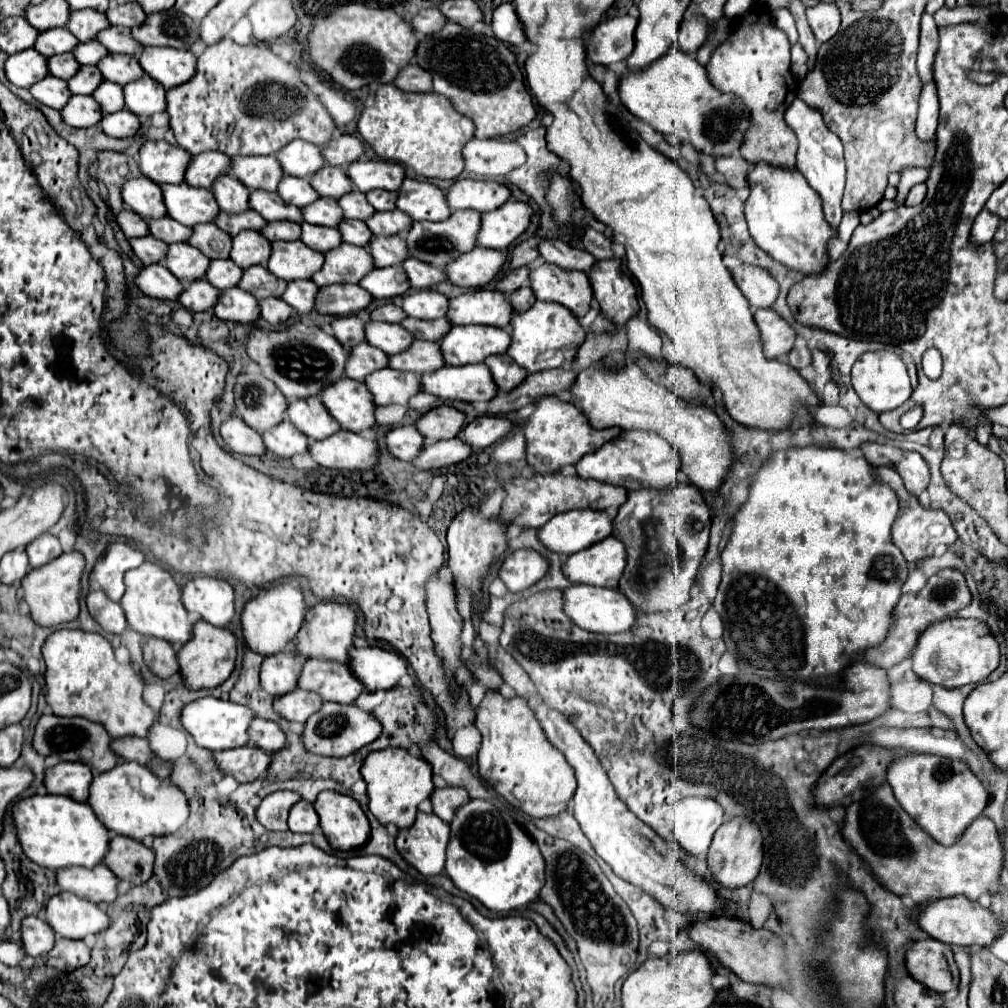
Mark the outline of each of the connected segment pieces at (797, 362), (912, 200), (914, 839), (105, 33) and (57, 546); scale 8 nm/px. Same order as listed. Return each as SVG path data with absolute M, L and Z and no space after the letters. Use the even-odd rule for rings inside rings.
M801 339L799 343L795 343L795 347L787 353L787 363L791 365L791 367L795 367L795 369L803 369L803 367L807 367L807 365L811 365L811 353L809 353L809 349L807 349L807 345L805 345L805 341Z
M919 183L919 185L911 187L911 191L909 191L907 197L905 197L905 205L917 205L917 203L921 203L923 197L925 197L925 193L927 193L925 183Z
M883 785L879 789L873 789L863 801L851 803L845 815L845 827L843 827L843 837L851 841L853 849L861 855L861 859L873 869L873 875L879 883L885 883L885 887L903 897L911 897L917 905L925 905L943 897L953 897L953 895L965 895L973 901L979 901L981 895L991 895L991 885L999 885L1001 871L1003 871L1003 845L1001 845L1001 835L995 827L995 823L989 817L977 817L967 831L959 837L959 841L951 847L945 847L937 841L933 841L895 801L893 791L889 785Z
M111 25L109 29L103 29L101 33L97 33L95 37L101 45L105 45L105 49L109 49L109 53L135 53L141 51L143 45L139 45L127 27L115 27Z
M41 535L37 537L29 547L27 547L27 555L29 555L29 565L31 567L39 567L39 565L45 565L53 559L57 559L61 555L61 543L55 535Z

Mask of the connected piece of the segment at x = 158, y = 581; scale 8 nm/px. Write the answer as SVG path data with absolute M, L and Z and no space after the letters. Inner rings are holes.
M145 561L137 569L129 569L125 573L127 591L121 599L127 623L131 629L143 633L145 637L165 639L173 645L183 645L193 635L193 623L189 621L189 613L181 605L181 587L175 583L171 573L157 563Z

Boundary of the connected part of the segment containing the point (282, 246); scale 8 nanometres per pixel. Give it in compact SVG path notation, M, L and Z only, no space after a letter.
M273 241L271 255L267 261L267 269L285 281L295 279L311 279L311 275L321 269L325 257L309 249L305 243L297 241Z

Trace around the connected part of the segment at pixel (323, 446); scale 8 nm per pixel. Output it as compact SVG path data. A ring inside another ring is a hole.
M339 429L323 441L309 445L311 457L327 469L371 469L377 463L377 443L359 437L353 431Z

